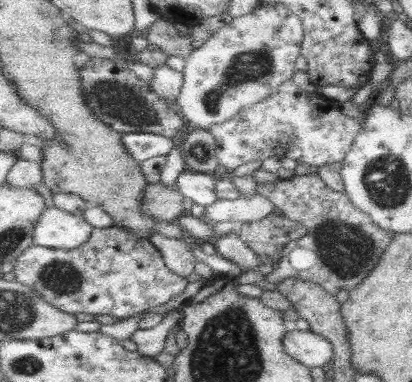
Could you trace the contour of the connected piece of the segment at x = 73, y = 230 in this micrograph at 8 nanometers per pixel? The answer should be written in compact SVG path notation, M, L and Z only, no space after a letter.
M49 206L35 229L35 245L75 250L91 242L94 230L85 216Z

